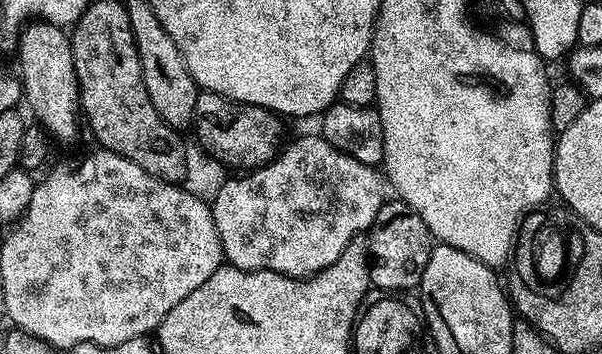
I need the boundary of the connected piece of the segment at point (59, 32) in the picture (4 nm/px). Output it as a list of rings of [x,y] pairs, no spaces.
[[[43,20],[31,21],[23,25],[21,30],[22,35],[18,38],[17,69],[20,71],[25,101],[30,101],[30,106],[38,117],[35,119],[45,126],[55,139],[70,138],[77,132],[78,122],[80,126],[78,81],[72,60],[70,34],[63,27],[53,26],[51,22]]]

